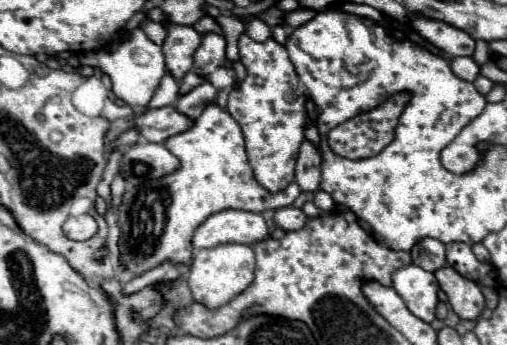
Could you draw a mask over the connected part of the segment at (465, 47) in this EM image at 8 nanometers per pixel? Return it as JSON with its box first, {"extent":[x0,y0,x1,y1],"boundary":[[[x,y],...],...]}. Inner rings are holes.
{"extent":[410,17,476,57],"boundary":[[[416,17],[410,25],[448,57],[472,57],[474,53],[476,41],[468,37],[468,33],[460,33],[460,29],[452,29],[452,25],[444,25],[444,21],[424,21],[424,17]]]}

